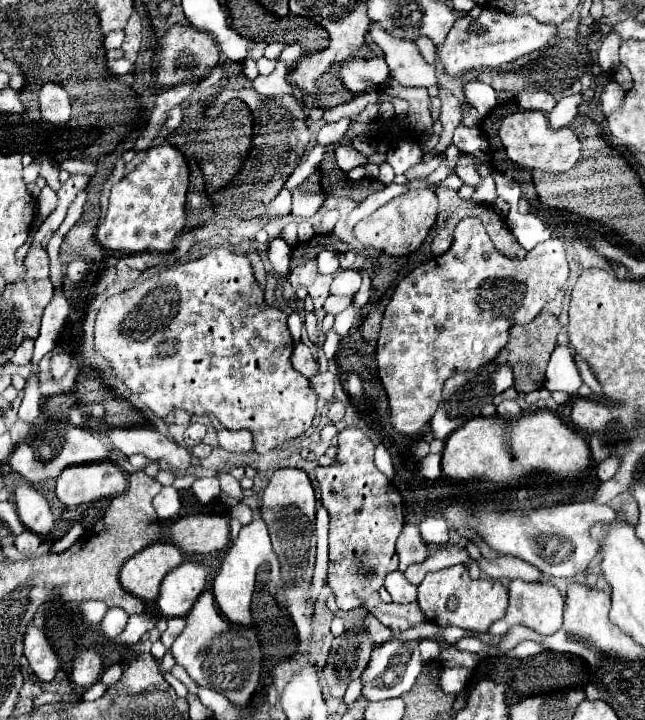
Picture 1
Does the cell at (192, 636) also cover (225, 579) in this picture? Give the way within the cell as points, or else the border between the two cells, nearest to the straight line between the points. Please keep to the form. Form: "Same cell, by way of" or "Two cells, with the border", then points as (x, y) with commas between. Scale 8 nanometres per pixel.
Two cells, with the border (213, 595), (217, 605)

